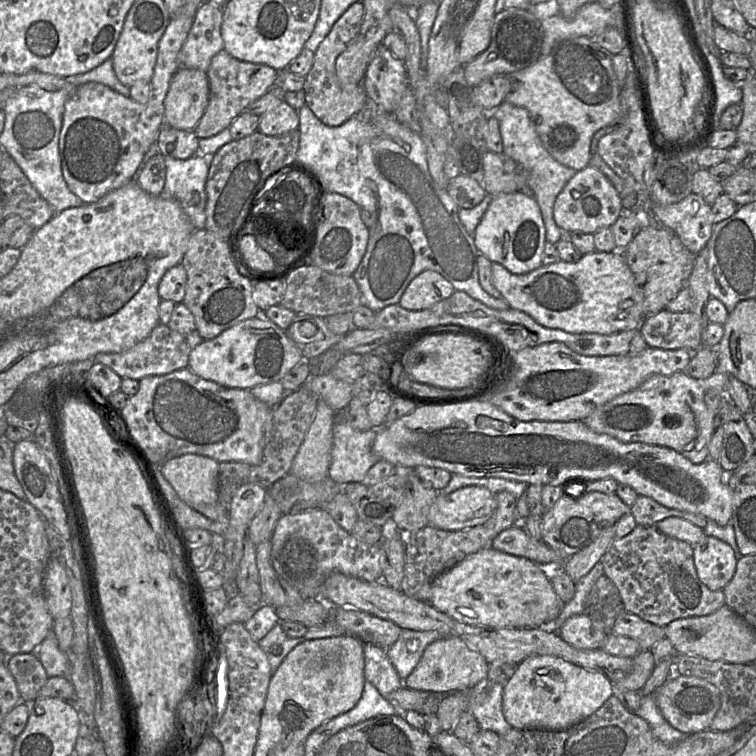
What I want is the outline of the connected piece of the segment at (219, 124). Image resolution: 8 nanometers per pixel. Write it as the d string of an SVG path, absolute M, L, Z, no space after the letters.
M225 49L211 60L207 76L210 98L204 115L193 130L198 139L212 137L230 127L231 123L254 101L275 86L278 71L270 66L240 61Z

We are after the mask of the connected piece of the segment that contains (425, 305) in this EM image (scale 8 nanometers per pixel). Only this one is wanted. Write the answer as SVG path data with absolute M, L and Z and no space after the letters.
M425 270L409 283L399 305L412 311L425 310L450 297L454 291L453 285L442 275L433 270Z

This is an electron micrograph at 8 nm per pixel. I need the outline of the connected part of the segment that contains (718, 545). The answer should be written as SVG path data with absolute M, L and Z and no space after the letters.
M705 535L693 546L693 557L698 578L712 591L723 590L736 571L738 558L733 549L726 542L713 536Z

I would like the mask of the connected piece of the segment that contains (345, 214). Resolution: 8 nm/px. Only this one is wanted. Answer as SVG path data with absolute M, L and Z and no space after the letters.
M322 192L314 212L315 237L308 265L336 275L352 276L366 252L369 228L361 219L361 208L351 199L334 192Z

